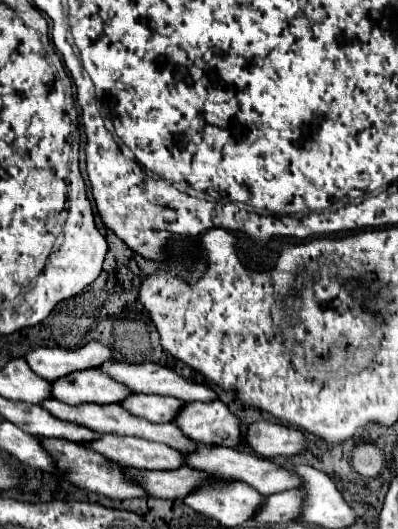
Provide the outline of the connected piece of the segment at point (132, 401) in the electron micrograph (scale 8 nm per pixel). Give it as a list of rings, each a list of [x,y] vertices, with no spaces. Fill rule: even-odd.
[[[130,393],[124,401],[120,401],[120,405],[134,417],[142,417],[154,423],[170,423],[170,419],[176,417],[176,409],[184,405],[184,401],[162,395]]]

